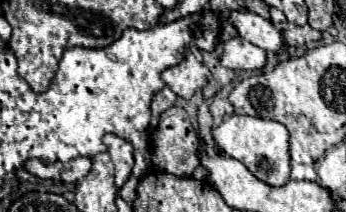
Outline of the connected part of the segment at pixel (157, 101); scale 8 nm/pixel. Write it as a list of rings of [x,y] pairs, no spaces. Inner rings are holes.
[[[168,87],[160,89],[160,91],[154,95],[154,99],[152,99],[152,121],[150,121],[150,129],[156,127],[160,113],[166,111],[166,109],[170,109],[174,103],[176,103],[176,95],[174,95],[172,89],[168,89]]]

